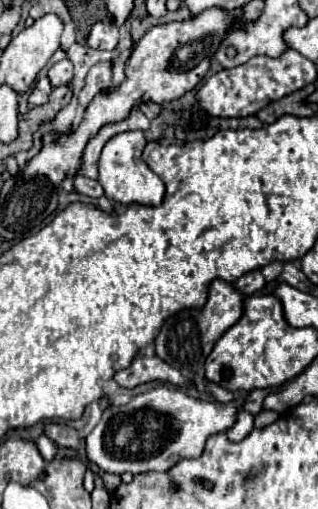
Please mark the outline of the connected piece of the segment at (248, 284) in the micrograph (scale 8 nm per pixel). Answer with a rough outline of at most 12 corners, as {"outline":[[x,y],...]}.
{"outline":[[259,269],[245,273],[235,281],[243,295],[257,293],[265,279]]}

